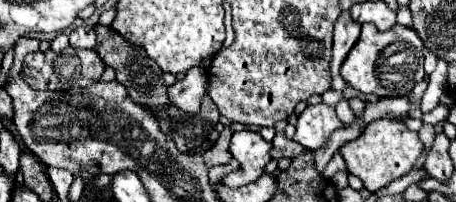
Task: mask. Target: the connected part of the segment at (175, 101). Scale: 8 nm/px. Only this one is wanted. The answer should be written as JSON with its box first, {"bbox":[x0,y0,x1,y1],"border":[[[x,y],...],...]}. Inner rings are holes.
{"bbox":[168,67,208,113],"border":[[[194,67],[184,75],[184,79],[168,87],[168,99],[176,109],[184,113],[198,113],[202,107],[202,99],[206,95],[206,83],[208,83],[206,71]]]}

